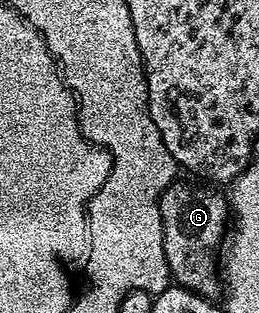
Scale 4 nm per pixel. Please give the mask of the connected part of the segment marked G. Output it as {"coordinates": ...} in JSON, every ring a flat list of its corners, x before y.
{"coordinates":[[176,181,162,193,160,204,163,253,167,257,172,282,178,287,196,291,198,295,216,296,217,279,219,283,219,255,216,251,222,250,231,223,228,198,224,194,216,195,213,191]]}

